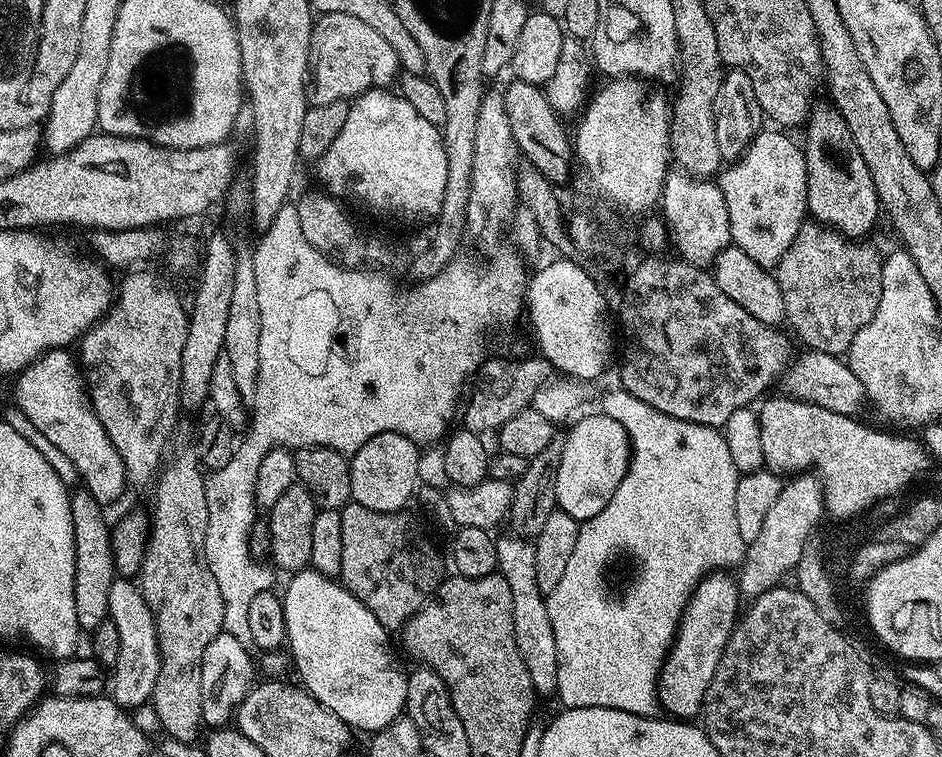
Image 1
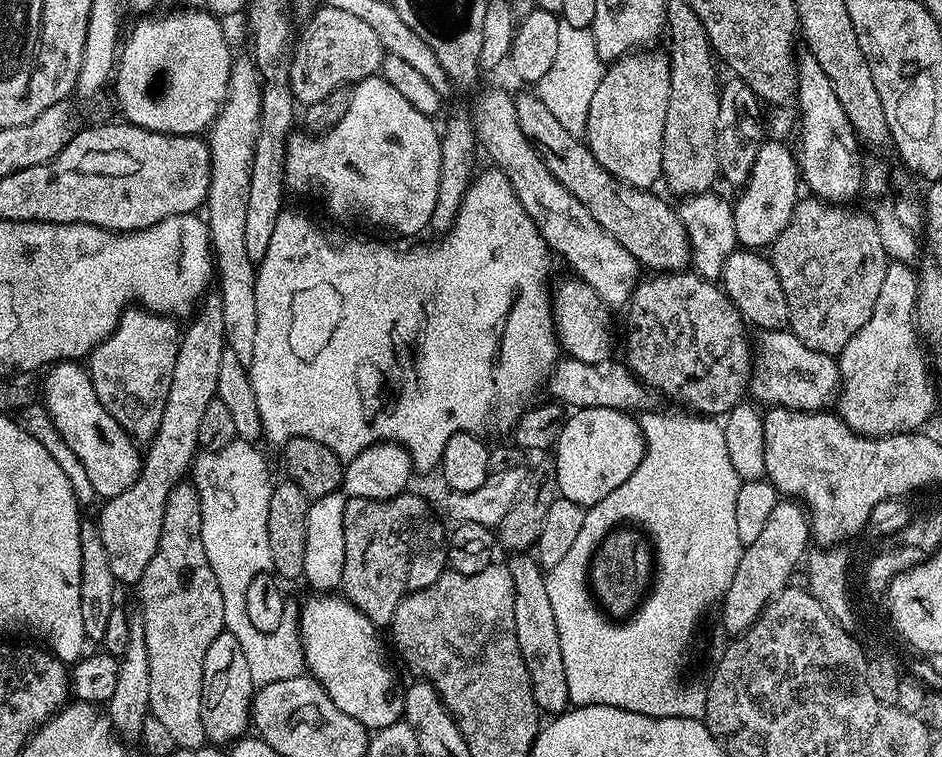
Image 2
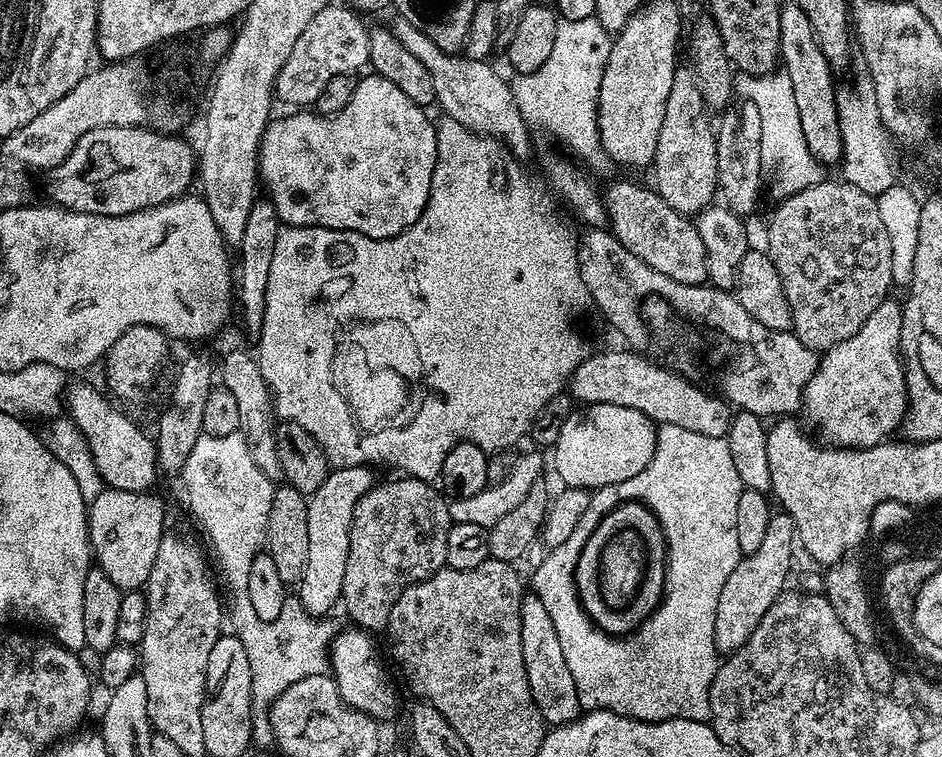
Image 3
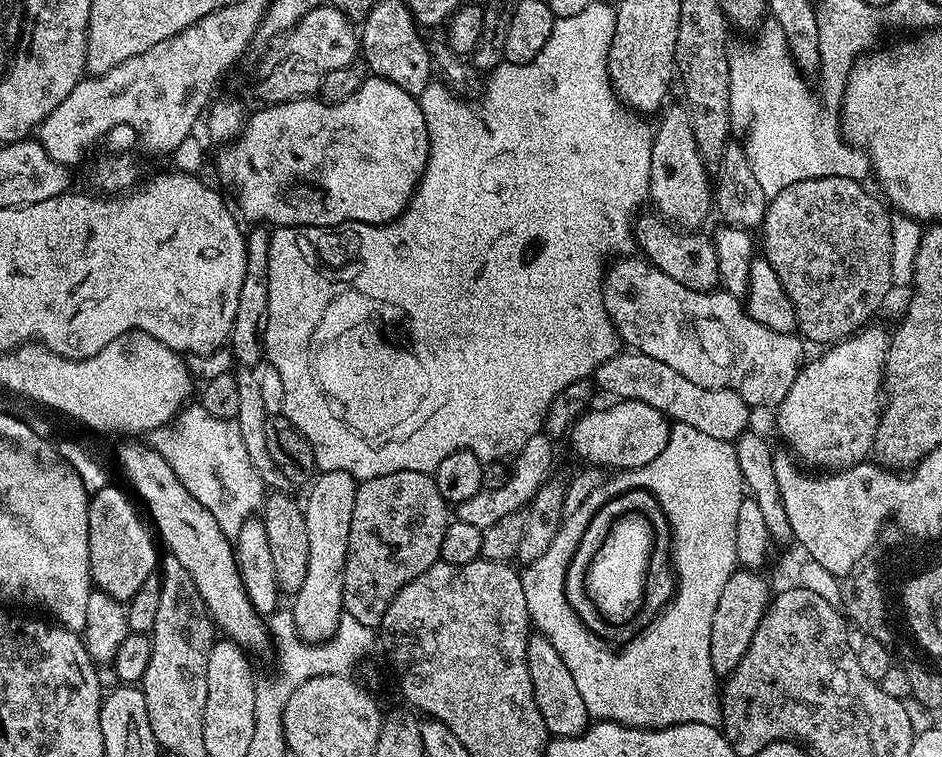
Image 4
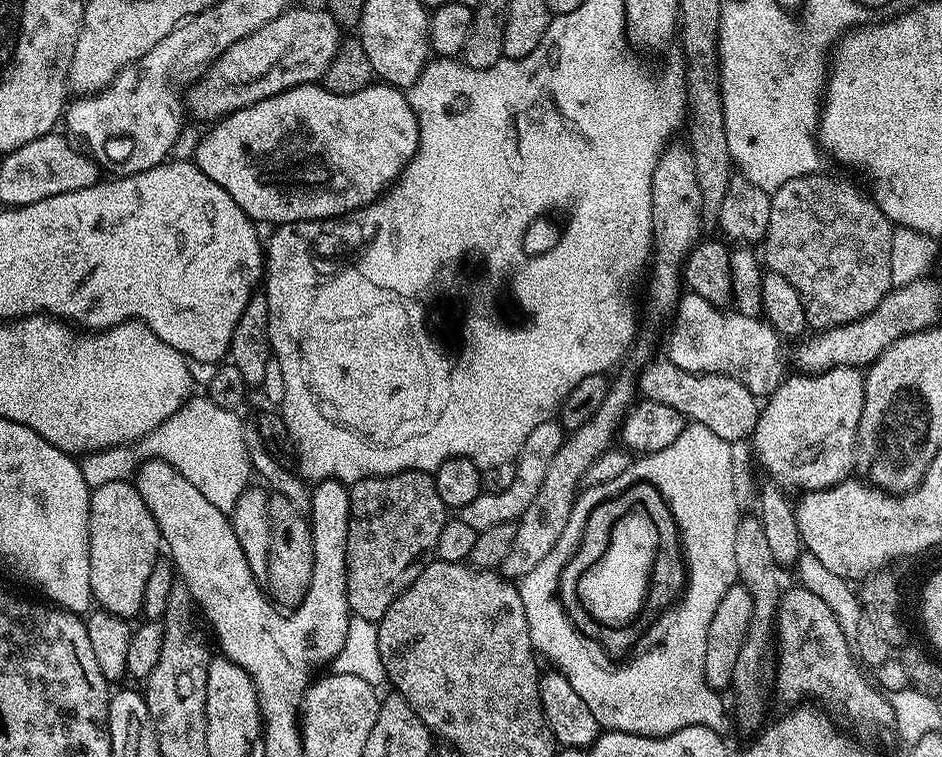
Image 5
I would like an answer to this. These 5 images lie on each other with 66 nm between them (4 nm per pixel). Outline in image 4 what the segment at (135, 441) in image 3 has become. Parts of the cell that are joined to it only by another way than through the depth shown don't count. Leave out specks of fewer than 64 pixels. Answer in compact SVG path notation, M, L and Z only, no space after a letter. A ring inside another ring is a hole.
M124 442L120 448L120 472L124 475L123 483L148 507L147 515L154 525L157 537L168 547L167 551L186 570L190 570L190 578L194 578L194 586L198 586L198 594L202 594L202 602L206 602L206 610L212 616L212 623L232 643L240 645L244 650L254 654L270 644L270 628L250 606L250 598L246 598L246 586L242 586L240 571L236 565L236 550L233 541L214 522L214 516L170 470L170 462L158 454L147 443Z

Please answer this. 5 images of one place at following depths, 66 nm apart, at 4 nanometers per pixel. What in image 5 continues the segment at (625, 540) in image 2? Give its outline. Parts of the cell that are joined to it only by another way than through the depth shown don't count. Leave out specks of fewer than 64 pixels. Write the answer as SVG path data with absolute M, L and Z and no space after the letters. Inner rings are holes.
M635 484L630 486L624 492L620 493L609 503L599 504L596 509L590 514L590 518L586 522L586 530L584 531L583 538L580 539L578 550L570 558L570 562L564 568L564 573L560 579L560 601L564 604L564 609L567 610L569 618L574 621L576 629L582 634L586 634L592 640L597 640L598 643L604 648L605 652L615 654L615 652L628 652L631 653L637 647L636 637L638 636L637 629L630 629L629 631L608 631L604 628L596 628L596 624L592 620L588 620L588 616L584 616L584 612L576 612L575 602L575 584L577 576L588 564L592 562L595 556L600 555L601 549L604 548L604 536L607 533L607 523L610 522L611 513L624 512L625 508L633 505L637 499L641 499L641 503L645 508L649 508L652 517L658 522L660 527L660 538L662 543L662 558L659 559L659 565L654 566L654 586L651 589L651 598L647 602L646 620L651 622L656 619L666 608L665 602L660 600L668 600L666 602L675 602L680 599L684 585L686 583L686 565L684 563L684 553L680 543L680 532L676 529L676 523L672 517L672 511L668 509L668 504L662 498L662 494L656 489L653 484Z

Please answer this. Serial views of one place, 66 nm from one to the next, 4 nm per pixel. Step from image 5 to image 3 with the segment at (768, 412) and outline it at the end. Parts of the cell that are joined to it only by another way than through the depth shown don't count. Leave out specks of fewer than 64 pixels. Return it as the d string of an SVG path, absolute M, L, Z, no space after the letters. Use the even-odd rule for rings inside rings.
M889 298L883 300L878 306L878 310L874 314L870 314L870 318L866 318L866 322L862 322L862 330L858 330L858 334L854 334L854 338L846 338L846 342L838 342L838 346L834 346L829 352L823 353L822 359L819 361L816 373L812 381L806 386L804 391L804 403L802 412L808 415L808 420L814 427L820 428L820 432L825 436L829 445L838 448L872 448L876 444L885 443L889 439L888 436L892 431L899 429L904 422L904 414L908 410L908 383L904 377L904 361L900 355L900 316L902 308L899 303L895 304L895 299Z

